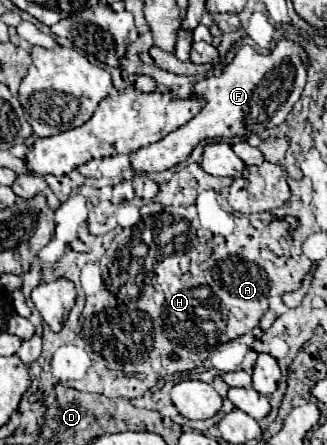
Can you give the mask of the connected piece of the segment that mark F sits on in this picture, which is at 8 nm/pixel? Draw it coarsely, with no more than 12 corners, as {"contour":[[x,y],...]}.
{"contour":[[279,38],[245,44],[193,94],[205,108],[137,150],[163,172],[207,138],[279,126],[307,82],[309,54]]}

